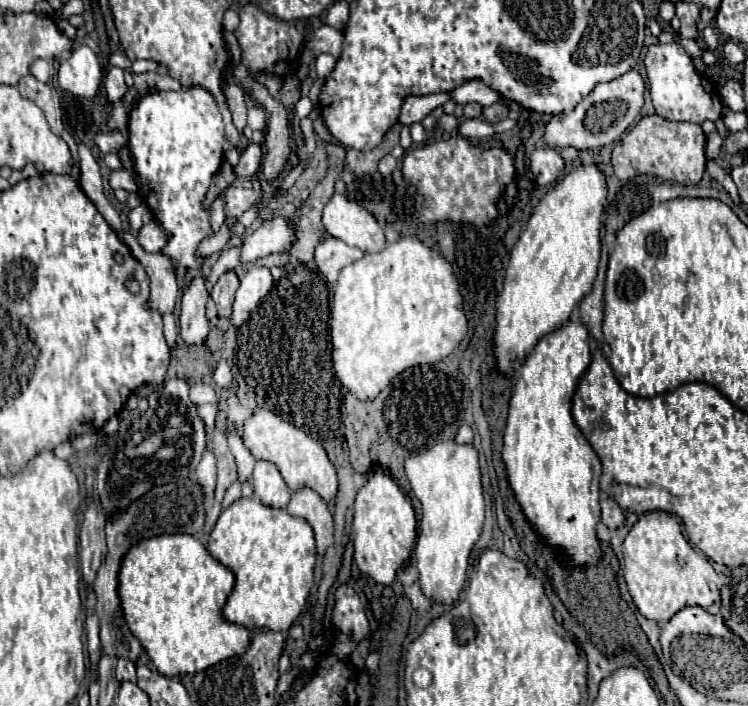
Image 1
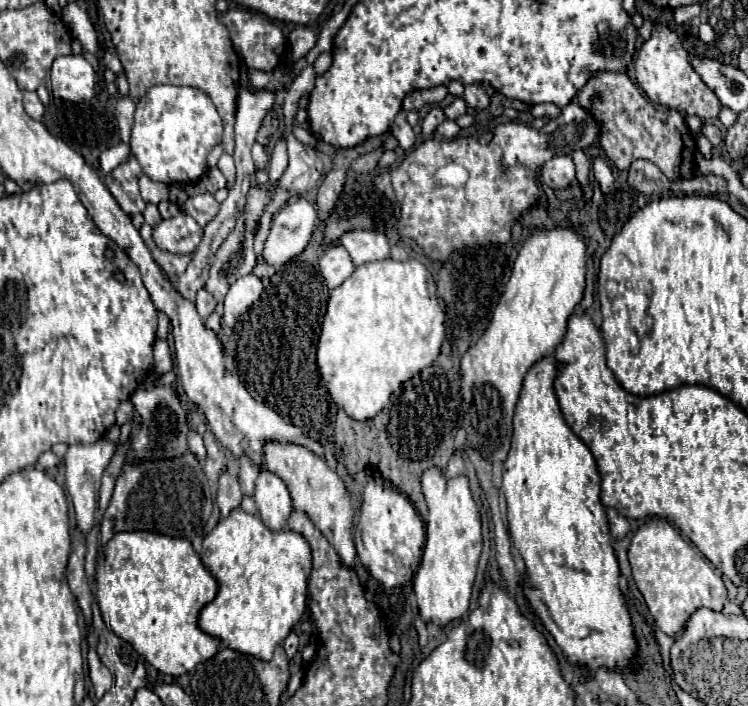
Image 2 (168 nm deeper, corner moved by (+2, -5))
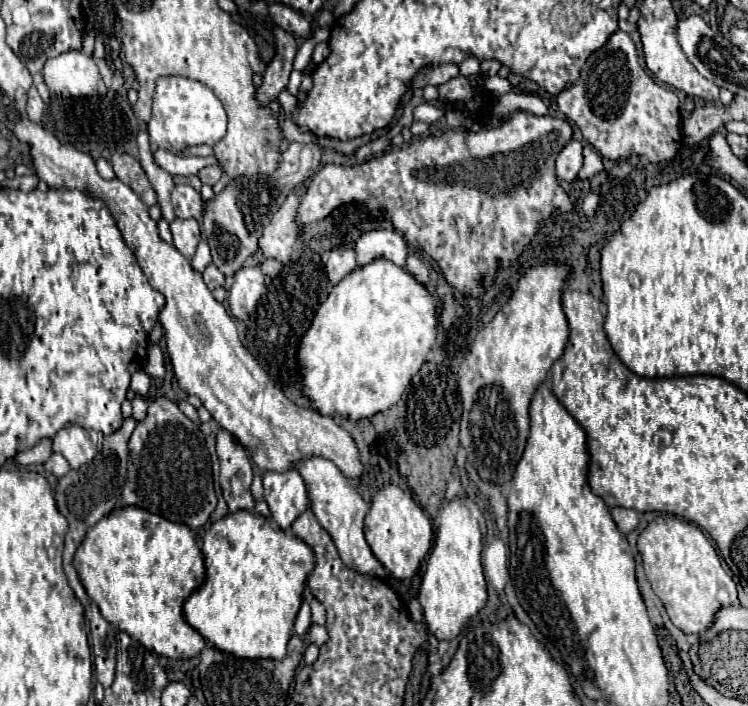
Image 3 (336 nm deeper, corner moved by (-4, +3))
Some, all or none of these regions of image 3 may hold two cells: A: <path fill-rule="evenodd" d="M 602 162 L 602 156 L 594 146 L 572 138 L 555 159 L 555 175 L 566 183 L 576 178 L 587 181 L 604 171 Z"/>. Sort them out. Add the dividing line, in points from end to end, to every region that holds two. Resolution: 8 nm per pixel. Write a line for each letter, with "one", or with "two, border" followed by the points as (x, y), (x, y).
A: two, border (584, 142), (582, 145), (582, 165), (577, 173), (577, 177)

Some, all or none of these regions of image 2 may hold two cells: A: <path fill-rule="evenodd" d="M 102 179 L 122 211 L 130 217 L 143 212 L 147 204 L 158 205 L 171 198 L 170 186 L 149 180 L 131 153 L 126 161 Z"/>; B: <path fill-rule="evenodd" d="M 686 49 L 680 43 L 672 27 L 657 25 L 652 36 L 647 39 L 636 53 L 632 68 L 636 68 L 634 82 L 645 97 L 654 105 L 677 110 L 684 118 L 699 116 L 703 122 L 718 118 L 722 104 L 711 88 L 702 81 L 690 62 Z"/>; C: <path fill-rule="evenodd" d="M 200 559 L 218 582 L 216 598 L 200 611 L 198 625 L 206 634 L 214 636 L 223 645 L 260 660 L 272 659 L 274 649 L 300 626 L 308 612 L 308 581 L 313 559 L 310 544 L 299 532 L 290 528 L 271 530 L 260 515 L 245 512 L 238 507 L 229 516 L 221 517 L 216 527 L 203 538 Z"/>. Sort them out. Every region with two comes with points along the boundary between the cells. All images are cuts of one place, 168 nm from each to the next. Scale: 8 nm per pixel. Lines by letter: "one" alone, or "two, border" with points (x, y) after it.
A: two, border (142, 173), (138, 177), (137, 184), (141, 199), (146, 204)
B: one
C: one

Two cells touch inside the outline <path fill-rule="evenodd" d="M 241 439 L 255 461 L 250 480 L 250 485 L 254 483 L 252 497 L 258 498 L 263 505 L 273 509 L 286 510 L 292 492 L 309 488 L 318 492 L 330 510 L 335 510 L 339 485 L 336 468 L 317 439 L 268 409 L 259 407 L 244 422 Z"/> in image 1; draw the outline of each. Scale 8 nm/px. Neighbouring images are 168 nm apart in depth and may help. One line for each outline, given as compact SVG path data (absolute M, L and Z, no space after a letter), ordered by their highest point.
M259 407L244 422L241 439L243 445L253 455L254 461L270 461L278 467L290 491L300 491L303 488L312 489L318 492L330 510L335 510L339 485L336 468L317 439L310 437L305 431L298 429L268 409Z
M264 460L255 461L250 485L253 483L252 497L258 498L263 505L273 509L287 509L292 491L274 463Z

